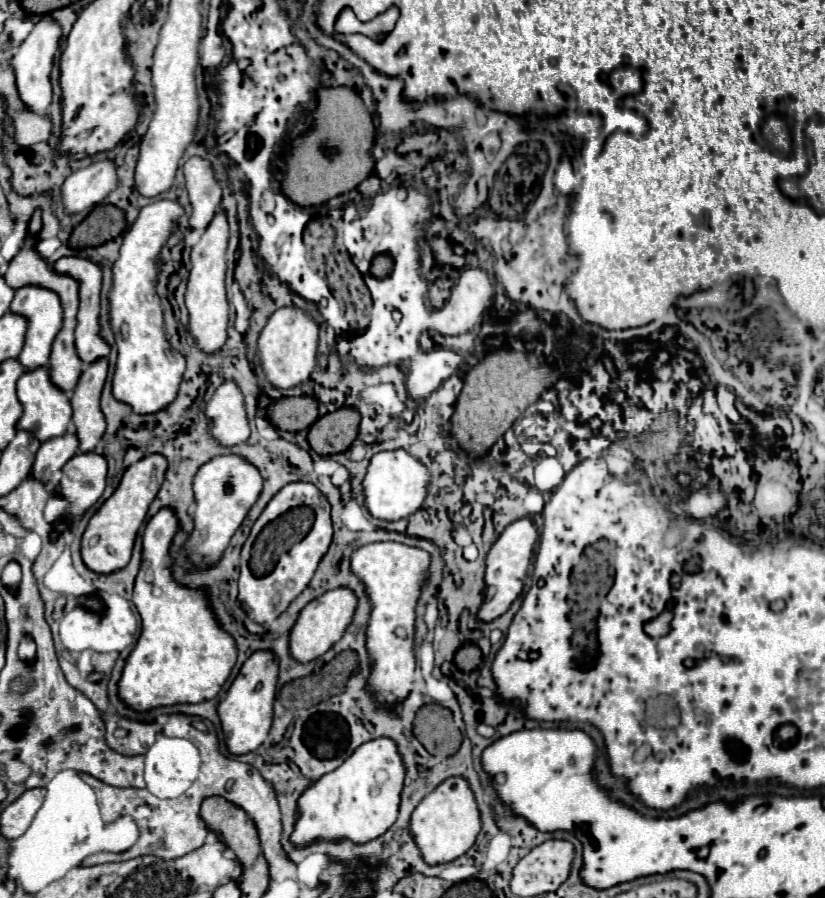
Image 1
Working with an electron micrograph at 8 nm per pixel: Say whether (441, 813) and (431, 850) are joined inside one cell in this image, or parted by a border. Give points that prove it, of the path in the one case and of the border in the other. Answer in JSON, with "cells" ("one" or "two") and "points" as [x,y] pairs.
{"cells":"one","points":[[434,851]]}

